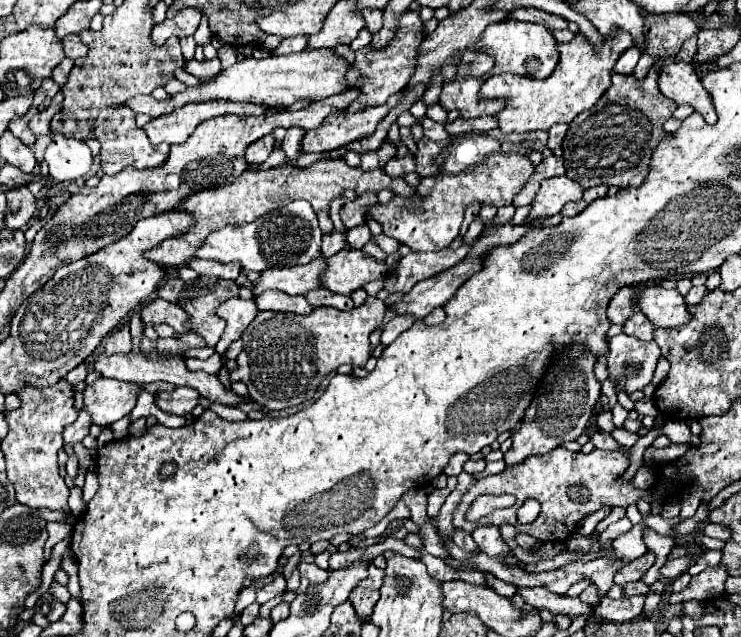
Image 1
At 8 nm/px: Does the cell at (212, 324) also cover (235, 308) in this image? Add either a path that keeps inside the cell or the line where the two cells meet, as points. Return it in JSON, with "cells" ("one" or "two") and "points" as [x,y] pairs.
{"cells":"two","points":[[215,347],[225,329],[225,322],[217,312],[218,307],[221,307],[224,301],[228,299],[239,297]]}

